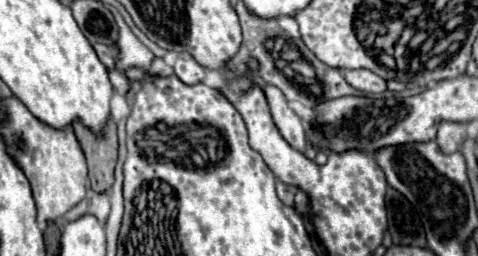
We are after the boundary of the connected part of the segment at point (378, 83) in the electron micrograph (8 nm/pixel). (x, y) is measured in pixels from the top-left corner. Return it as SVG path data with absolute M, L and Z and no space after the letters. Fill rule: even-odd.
M346 70L344 78L350 86L354 86L364 94L378 94L386 90L386 82L370 70Z

